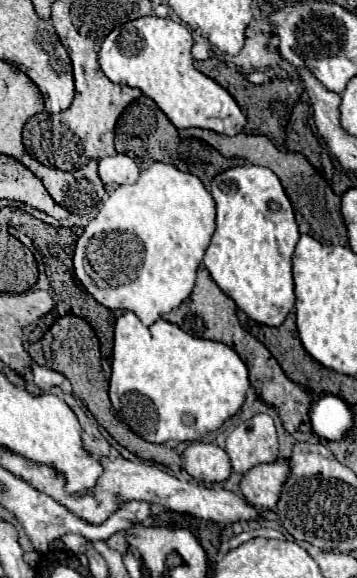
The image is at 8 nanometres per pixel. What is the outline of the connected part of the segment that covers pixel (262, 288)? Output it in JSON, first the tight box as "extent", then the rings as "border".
{"extent":[204,163,298,325],"border":[[[246,163],[218,173],[210,183],[210,193],[216,201],[216,231],[204,253],[204,267],[210,271],[216,285],[236,301],[236,305],[254,321],[264,325],[282,325],[294,307],[294,281],[292,281],[292,253],[298,243],[298,225],[290,199],[286,197],[278,177],[260,165]]]}

